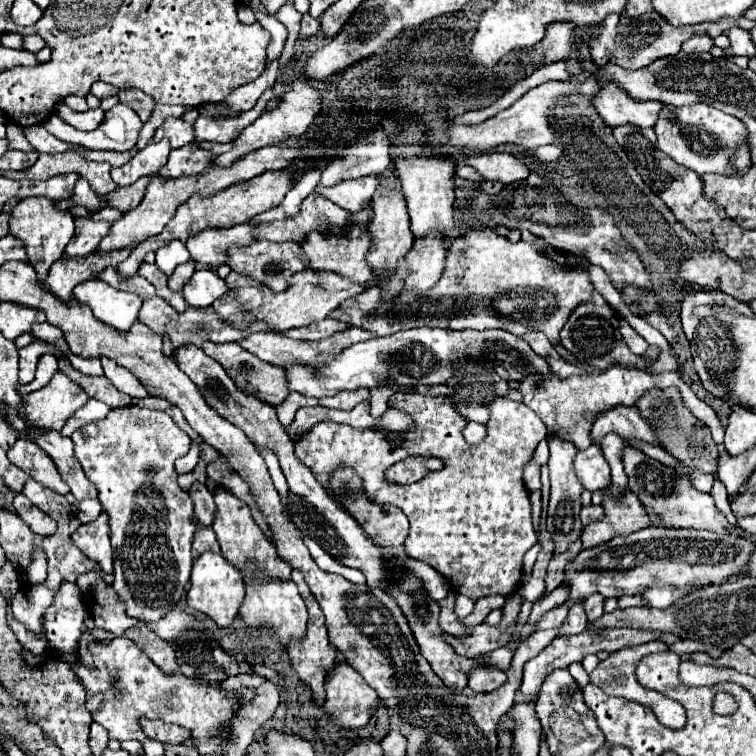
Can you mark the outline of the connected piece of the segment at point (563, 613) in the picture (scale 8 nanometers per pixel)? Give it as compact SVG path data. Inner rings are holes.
M565 605L565 607L557 607L557 609L547 611L547 613L539 619L539 623L535 625L535 631L539 631L539 629L553 629L553 627L559 627L559 625L565 621L565 617L567 617L569 607L571 607L571 605Z

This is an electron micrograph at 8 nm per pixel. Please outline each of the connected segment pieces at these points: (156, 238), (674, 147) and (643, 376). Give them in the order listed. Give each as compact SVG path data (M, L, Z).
M283 169L283 171L265 171L261 173L259 177L253 177L245 183L235 183L231 185L229 189L223 189L219 193L213 193L209 197L205 195L191 195L185 203L179 205L175 217L169 221L169 225L159 233L159 235L153 235L149 239L145 239L143 243L139 243L131 255L117 267L119 273L123 277L133 277L139 269L139 265L143 263L143 257L149 253L149 251L157 251L159 247L171 243L173 239L179 239L179 241L187 241L189 235L193 233L199 233L201 229L207 229L207 227L233 227L233 225L239 225L239 223L247 223L251 217L263 213L263 211L269 211L271 207L279 205L283 201L283 197L291 191L295 179L299 177L301 171L295 171L295 169Z
M693 103L685 107L665 105L661 117L655 125L659 139L659 149L671 155L679 165L693 169L695 173L725 173L725 175L745 175L753 165L749 153L749 131L745 125L707 103Z
M611 367L601 375L589 373L589 375L577 375L571 379L557 379L557 377L549 375L547 379L539 377L539 381L537 381L537 377L527 377L525 381L519 383L519 391L523 395L523 403L527 407L531 407L543 419L543 423L547 425L549 431L555 431L557 437L565 437L567 441L575 441L575 445L579 449L587 449L589 445L593 445L593 437L591 437L591 423L585 419L585 413L597 415L615 405L635 405L635 401L643 395L643 391L647 391L651 387L665 389L665 387L671 386L676 386L682 391L684 405L710 428L715 443L723 443L725 430L717 414L694 394L685 380L679 377L679 373L649 375L647 371L641 371L641 369Z

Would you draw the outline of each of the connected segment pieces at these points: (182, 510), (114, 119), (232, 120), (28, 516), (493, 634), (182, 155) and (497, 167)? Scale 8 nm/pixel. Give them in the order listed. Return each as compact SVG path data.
M123 407L107 413L105 419L87 423L71 435L75 443L75 457L79 459L87 479L95 483L99 491L99 501L103 511L109 513L111 525L111 545L113 545L113 563L115 563L115 591L127 605L127 613L143 623L155 623L165 613L169 613L177 601L183 597L185 587L191 575L191 543L197 531L197 525L191 521L193 501L177 485L175 459L183 457L191 439L181 431L173 419L163 411L151 411L143 407Z
M119 103L111 107L109 111L105 111L105 119L101 121L101 125L89 133L73 129L57 115L51 115L43 123L43 127L57 139L73 143L73 145L83 145L87 149L131 151L137 145L137 137L143 123L131 107Z
M267 89L257 105L249 111L243 111L239 117L207 117L199 115L195 121L195 137L201 141L215 141L215 143L231 143L237 139L237 135L251 125L265 109L265 105L275 97L273 89Z
M21 493L15 495L13 499L13 507L15 507L15 513L31 527L33 533L37 535L53 535L55 529L57 529L57 523L45 515L41 509L37 509L29 499L25 499Z
M487 623L471 627L469 633L465 637L461 637L461 639L445 633L445 641L455 649L455 653L459 653L459 655L463 655L467 659L503 647L509 641L509 637L511 637L511 631L503 633L497 627L491 627Z
M185 145L181 149L173 149L169 155L167 165L159 171L161 177L183 177L183 175L197 175L205 169L211 159L209 151L197 149L193 145Z
M479 153L467 155L465 165L471 165L487 181L501 181L505 185L525 179L531 169L511 153Z

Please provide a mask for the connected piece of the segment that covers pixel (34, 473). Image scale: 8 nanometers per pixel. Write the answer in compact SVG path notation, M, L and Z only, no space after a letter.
M17 439L9 449L9 461L23 469L31 479L49 487L59 495L69 493L69 485L61 479L53 459L41 451L41 447L29 439Z

